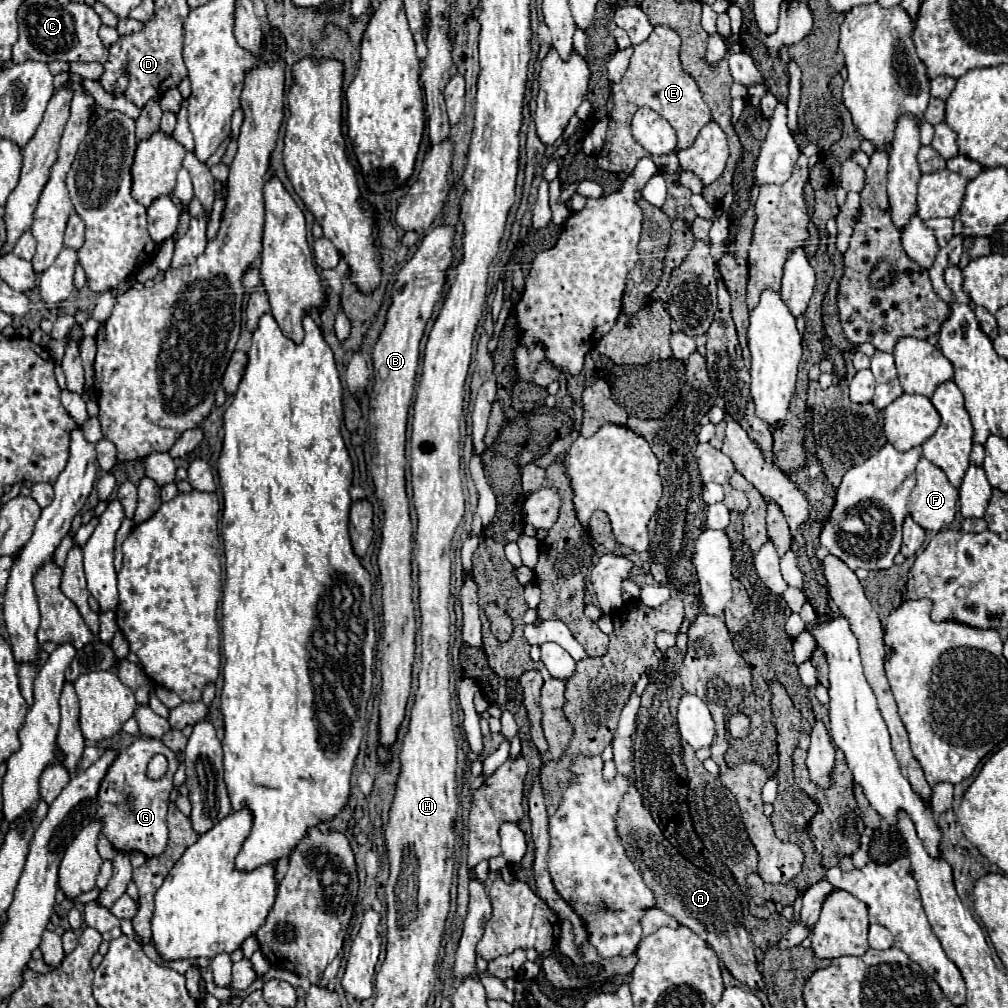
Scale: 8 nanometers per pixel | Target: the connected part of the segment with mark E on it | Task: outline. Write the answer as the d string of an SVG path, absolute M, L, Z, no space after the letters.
M656 26L654 32L650 34L650 38L636 46L634 54L630 56L626 74L622 76L620 82L612 84L612 104L614 106L612 106L612 114L610 114L608 134L606 134L604 148L600 150L600 154L596 158L596 162L602 170L612 172L612 174L618 174L624 170L624 172L632 174L636 168L636 162L640 158L648 156L648 152L642 146L638 146L638 142L634 142L634 138L630 134L630 120L640 106L650 106L654 112L664 116L670 122L670 126L676 130L676 136L678 136L676 150L666 156L650 156L654 160L654 164L658 166L658 170L668 172L668 174L674 174L680 170L676 152L690 148L694 144L698 132L712 120L710 110L698 90L698 84L680 66L678 50L680 50L680 36L674 30L670 30L668 26Z

